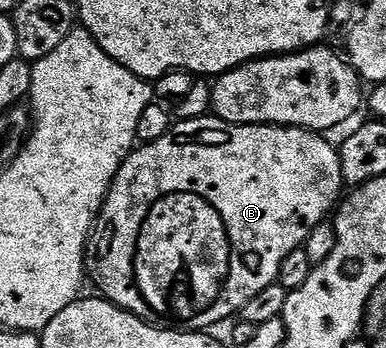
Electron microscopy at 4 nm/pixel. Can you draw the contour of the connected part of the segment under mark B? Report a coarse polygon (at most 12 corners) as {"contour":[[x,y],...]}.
{"contour":[[178,120],[134,148],[85,249],[141,317],[153,199],[205,199],[255,287],[338,208],[338,146],[294,125]]}

